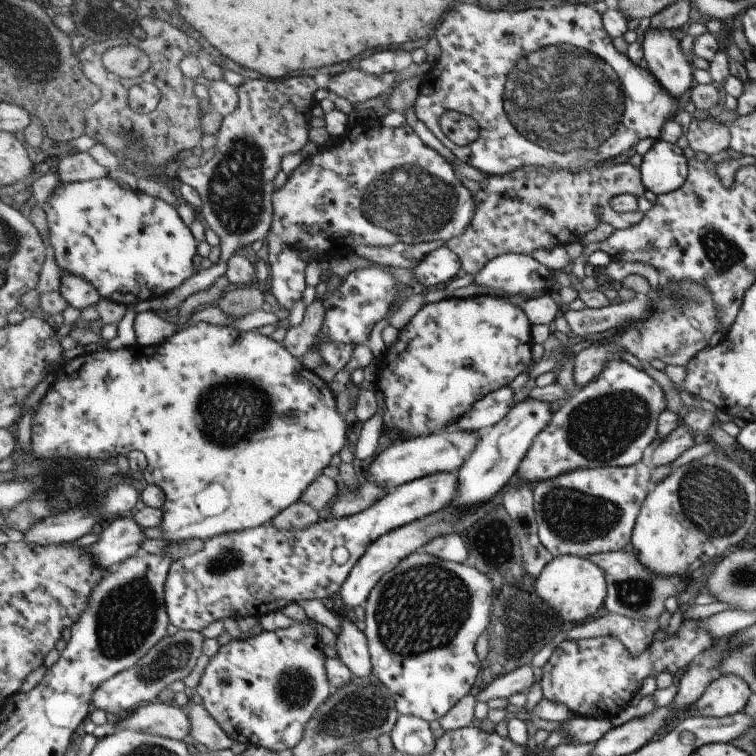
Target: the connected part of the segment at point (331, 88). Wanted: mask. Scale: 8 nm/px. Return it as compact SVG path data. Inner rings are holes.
M361 68L341 72L337 78L331 78L327 83L326 90L334 96L342 96L350 103L367 102L371 98L379 98L383 94L389 94L395 84L394 73L373 75L363 72Z

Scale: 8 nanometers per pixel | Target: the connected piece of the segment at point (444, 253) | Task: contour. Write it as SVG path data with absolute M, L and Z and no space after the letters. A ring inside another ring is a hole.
M449 247L435 249L427 254L415 268L411 268L413 278L430 288L437 284L447 285L461 272L463 264L460 256Z

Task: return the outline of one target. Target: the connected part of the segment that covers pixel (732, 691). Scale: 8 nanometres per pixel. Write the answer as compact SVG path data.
M720 674L697 698L695 710L701 717L723 717L743 711L743 706L751 694L749 686L733 676L733 674Z

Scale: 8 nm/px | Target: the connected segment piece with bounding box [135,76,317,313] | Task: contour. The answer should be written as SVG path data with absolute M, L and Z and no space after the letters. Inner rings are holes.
M297 76L286 80L267 77L246 79L237 89L239 106L233 114L224 116L217 137L216 153L206 163L193 169L178 172L177 183L192 186L201 198L198 209L201 220L221 238L219 264L195 273L183 286L161 298L138 302L135 310L167 310L173 313L189 296L211 288L226 271L228 258L237 250L261 241L272 230L274 221L273 194L275 178L281 172L281 164L287 154L299 152L309 142L309 122L315 106L317 82L309 76Z

